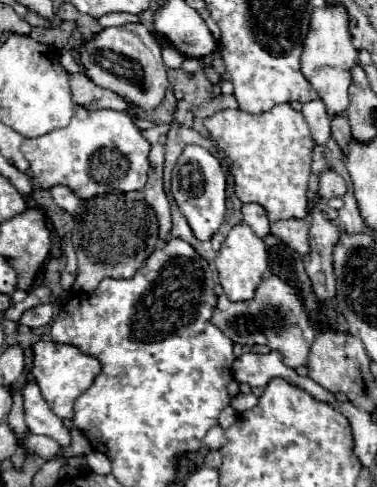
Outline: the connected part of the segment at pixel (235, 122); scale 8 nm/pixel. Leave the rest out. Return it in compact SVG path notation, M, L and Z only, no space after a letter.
M277 104L263 114L247 114L243 110L221 110L203 120L211 138L231 160L231 174L235 178L235 194L241 202L257 202L267 210L271 222L285 218L301 218L307 214L307 190L311 174L311 148L313 138L309 126L301 112L293 110L289 104Z

